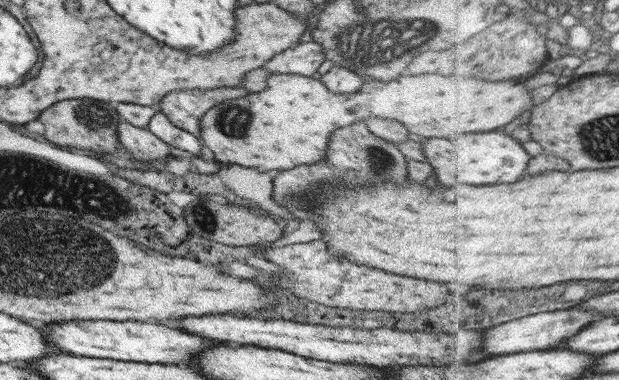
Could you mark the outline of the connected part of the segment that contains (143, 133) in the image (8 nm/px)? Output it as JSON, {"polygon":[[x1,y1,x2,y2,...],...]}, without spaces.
{"polygon":[[120,120,117,127,120,143,134,153,138,161,154,161,169,155,186,155,184,151,168,145,163,139,154,135,148,128,141,128]]}

